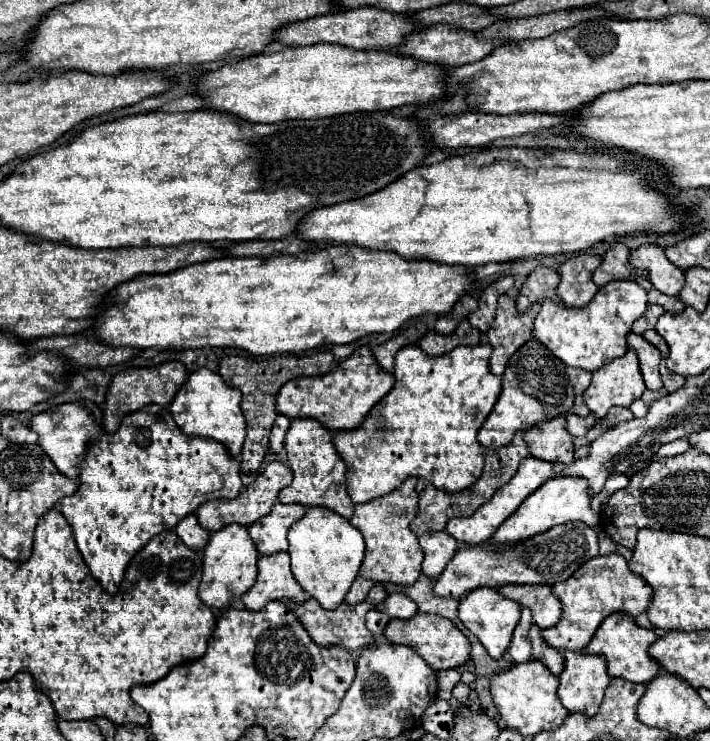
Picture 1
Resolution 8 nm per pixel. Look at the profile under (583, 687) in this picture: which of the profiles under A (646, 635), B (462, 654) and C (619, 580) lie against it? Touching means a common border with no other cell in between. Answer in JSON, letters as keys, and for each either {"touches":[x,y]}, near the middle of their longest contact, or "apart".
{"A":{"touches":[604,662]},"B":"apart","C":{"touches":[572,650]}}

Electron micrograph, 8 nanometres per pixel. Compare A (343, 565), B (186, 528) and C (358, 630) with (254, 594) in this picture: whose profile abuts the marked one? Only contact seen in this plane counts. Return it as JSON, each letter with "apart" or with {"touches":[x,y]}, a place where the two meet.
{"A":{"touches":[295,577]},"B":"apart","C":{"touches":[297,602]}}

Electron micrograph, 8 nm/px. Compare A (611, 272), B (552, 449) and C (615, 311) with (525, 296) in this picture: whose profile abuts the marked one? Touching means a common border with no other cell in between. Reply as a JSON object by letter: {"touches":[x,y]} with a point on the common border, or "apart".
{"A":"apart","B":"apart","C":{"touches":[551,300]}}

